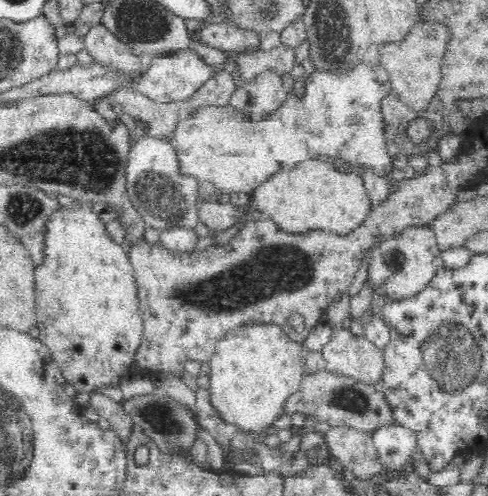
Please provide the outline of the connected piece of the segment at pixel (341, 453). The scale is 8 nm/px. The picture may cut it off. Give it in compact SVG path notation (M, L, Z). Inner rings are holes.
M340 425L328 428L324 434L324 444L330 458L352 472L358 478L370 480L374 474L385 470L378 451L373 446L371 431L362 431L349 426Z

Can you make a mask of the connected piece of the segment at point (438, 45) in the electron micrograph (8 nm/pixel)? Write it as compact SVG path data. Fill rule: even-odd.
M438 23L416 24L402 42L388 42L380 46L380 62L388 70L391 88L415 110L428 104L436 92L440 72L440 56L444 54L449 40L449 31Z

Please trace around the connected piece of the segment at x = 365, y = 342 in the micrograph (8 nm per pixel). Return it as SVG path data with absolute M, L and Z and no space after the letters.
M334 326L328 343L321 350L325 360L325 369L332 374L346 376L365 386L378 389L381 384L385 370L383 349L378 348L373 342L367 339L364 333L360 336L352 332L352 328Z

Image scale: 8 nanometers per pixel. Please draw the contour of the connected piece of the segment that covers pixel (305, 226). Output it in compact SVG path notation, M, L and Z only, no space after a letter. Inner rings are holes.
M308 160L289 171L278 171L261 186L250 192L252 212L260 212L287 233L325 231L327 234L346 236L358 228L369 215L370 205L363 181L347 170L336 170L320 160Z

